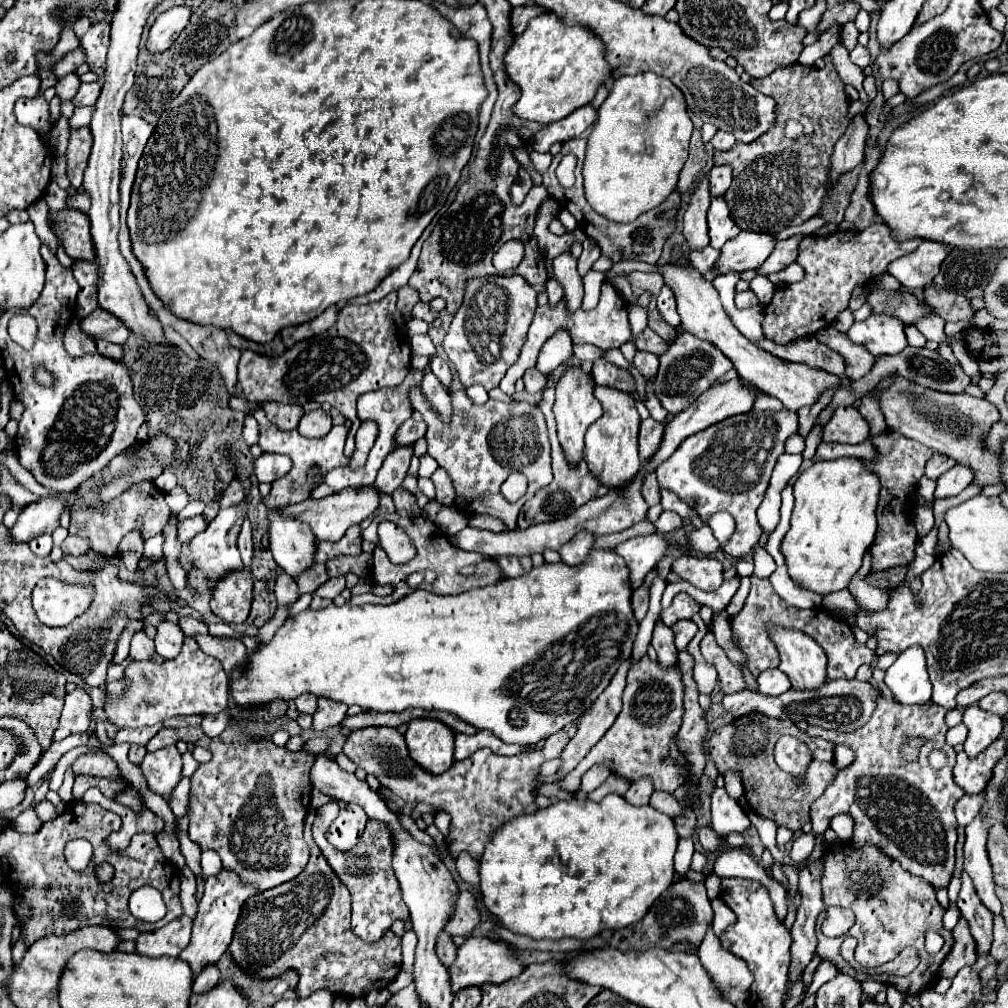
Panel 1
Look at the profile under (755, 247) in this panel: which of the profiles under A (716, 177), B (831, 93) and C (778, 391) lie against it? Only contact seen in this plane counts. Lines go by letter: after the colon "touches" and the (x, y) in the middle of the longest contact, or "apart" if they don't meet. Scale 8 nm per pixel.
A: apart
B: touches (757, 232)
C: touches (705, 279)

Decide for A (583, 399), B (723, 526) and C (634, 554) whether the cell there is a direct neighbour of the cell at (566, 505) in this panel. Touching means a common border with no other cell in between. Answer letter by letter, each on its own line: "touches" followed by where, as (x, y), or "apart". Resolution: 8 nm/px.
A: touches (557, 436)
B: apart
C: apart

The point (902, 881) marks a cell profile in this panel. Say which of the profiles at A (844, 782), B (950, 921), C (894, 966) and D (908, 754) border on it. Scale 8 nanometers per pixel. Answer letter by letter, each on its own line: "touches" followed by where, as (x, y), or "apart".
A: touches (896, 860)
B: touches (942, 923)
C: touches (898, 954)
D: apart

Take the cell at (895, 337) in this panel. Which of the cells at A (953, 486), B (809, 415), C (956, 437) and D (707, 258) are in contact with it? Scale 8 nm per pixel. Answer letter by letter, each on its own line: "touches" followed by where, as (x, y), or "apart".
A: apart
B: apart
C: apart
D: apart

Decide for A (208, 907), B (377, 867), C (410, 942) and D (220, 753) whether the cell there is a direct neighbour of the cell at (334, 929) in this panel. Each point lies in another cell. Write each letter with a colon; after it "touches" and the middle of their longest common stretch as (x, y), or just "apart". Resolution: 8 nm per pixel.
A: touches (237, 920)
B: touches (342, 882)
C: touches (401, 952)
D: touches (306, 863)

